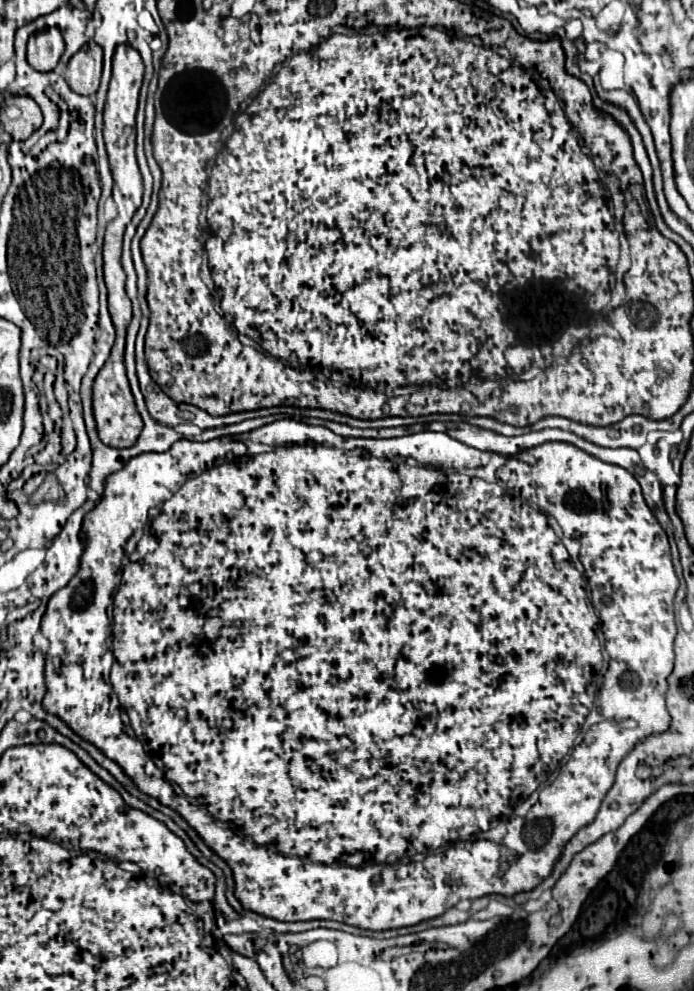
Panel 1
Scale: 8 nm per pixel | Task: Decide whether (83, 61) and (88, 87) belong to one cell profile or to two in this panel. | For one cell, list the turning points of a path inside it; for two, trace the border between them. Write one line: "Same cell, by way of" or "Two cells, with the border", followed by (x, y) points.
Same cell, by way of (89, 74)

